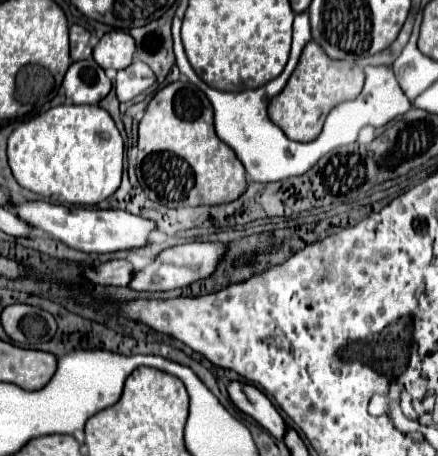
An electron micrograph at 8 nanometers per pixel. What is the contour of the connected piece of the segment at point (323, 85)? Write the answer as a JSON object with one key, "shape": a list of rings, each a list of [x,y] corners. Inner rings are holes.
{"shape":[[[309,42],[299,58],[297,68],[293,70],[287,86],[269,102],[269,118],[277,124],[289,140],[309,142],[315,140],[321,132],[325,116],[341,102],[357,98],[365,82],[363,70],[347,60],[331,60],[317,42]]]}

